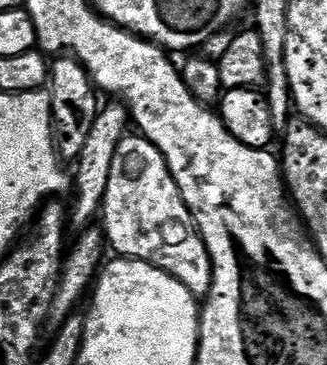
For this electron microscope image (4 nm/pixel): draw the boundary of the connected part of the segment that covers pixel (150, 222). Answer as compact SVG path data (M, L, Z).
M125 136L121 140L114 152L113 163L110 164L109 183L106 184L102 205L103 237L111 249L112 246L116 249L115 253L119 257L137 258L162 268L167 274L186 284L186 288L197 300L203 300L208 297L212 287L212 261L206 244L199 230L196 229L196 221L193 220L192 213L182 200L182 192L178 192L178 184L168 171L162 152L158 152L158 148L147 138L135 137Z

